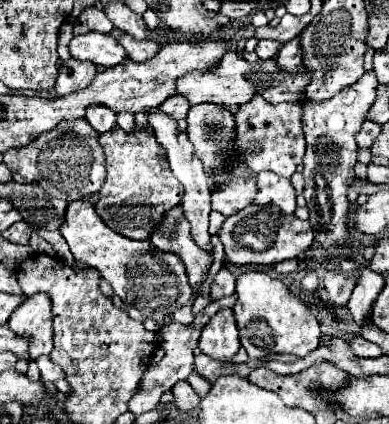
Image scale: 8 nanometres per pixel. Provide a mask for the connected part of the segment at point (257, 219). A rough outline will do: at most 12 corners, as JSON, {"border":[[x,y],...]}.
{"border":[[275,205],[227,217],[233,265],[275,265],[313,245],[313,227]]}

